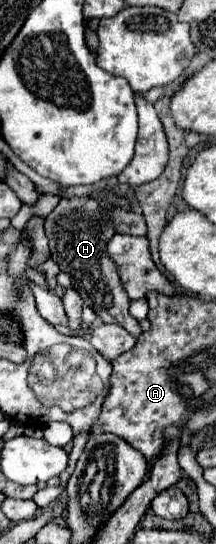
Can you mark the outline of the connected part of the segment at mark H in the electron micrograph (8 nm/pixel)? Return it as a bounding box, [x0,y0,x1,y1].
[46,196,142,338]

